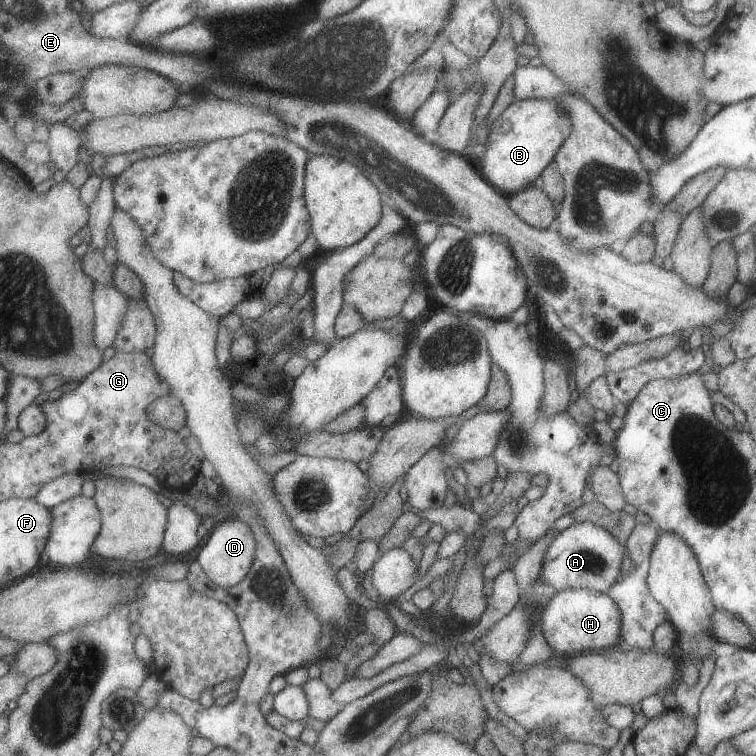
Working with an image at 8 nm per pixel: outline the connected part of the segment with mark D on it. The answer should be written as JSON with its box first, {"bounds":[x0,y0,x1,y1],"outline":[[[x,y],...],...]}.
{"bounds":[199,518,258,587],"outline":[[[241,518],[227,519],[223,524],[216,524],[208,541],[199,552],[199,562],[208,577],[222,587],[232,587],[248,576],[252,569],[258,542],[255,540],[253,528]]]}

